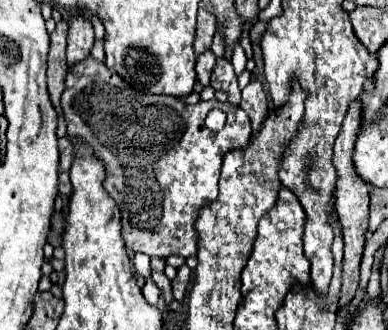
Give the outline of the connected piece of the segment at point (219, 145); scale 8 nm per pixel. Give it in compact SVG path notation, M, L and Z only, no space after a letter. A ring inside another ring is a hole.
M92 56L68 70L62 108L68 124L68 138L82 140L104 162L104 188L116 200L122 212L122 238L126 246L134 252L144 252L158 258L168 258L172 254L184 258L194 256L198 252L196 220L204 204L210 204L218 198L218 178L224 154L244 150L250 144L252 126L248 114L230 102L222 104L218 100L208 100L184 104L182 100L172 100L172 96L148 96L136 92L128 88L128 84L124 84L116 72L108 70L104 62L96 62ZM212 108L226 112L226 124L218 132L208 130L204 124Z

